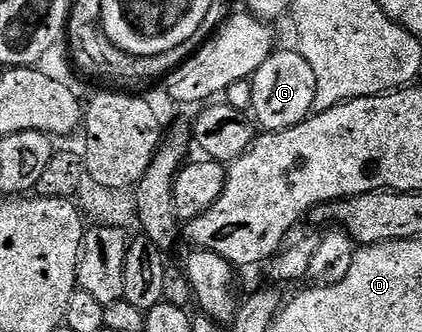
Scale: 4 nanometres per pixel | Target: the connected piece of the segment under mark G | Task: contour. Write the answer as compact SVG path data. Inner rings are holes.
M296 49L277 50L261 65L252 78L254 84L255 116L260 117L259 126L265 132L279 133L290 130L306 121L315 110L314 103L318 94L316 73L312 65Z

